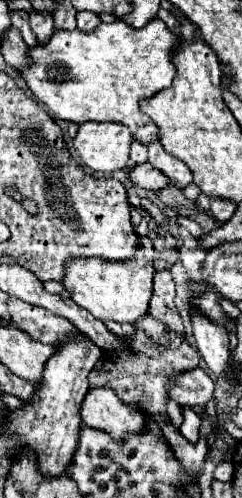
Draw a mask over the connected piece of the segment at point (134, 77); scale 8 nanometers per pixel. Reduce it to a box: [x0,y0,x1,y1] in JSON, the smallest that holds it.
[23,17,179,145]

